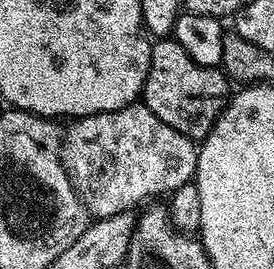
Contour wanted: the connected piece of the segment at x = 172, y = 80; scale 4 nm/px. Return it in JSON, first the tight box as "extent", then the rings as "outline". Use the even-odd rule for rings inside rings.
{"extent":[143,38,231,142],"outline":[[[161,38],[153,44],[151,66],[143,89],[143,103],[167,126],[179,130],[194,142],[200,142],[225,109],[231,95],[231,81],[220,67],[199,66],[172,38]]]}

